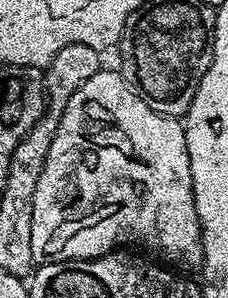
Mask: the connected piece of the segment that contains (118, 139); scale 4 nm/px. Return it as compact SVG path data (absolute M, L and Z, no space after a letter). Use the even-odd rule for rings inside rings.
M101 68L93 76L89 76L89 80L85 80L85 84L81 84L77 88L77 92L73 92L73 96L69 96L69 104L65 104L63 115L61 116L61 124L57 124L57 132L53 135L53 145L49 148L49 156L45 156L45 168L41 168L41 176L37 180L37 188L33 192L33 256L35 262L42 264L44 262L71 262L74 258L101 258L104 254L112 253L115 246L127 246L130 242L140 242L143 246L152 246L159 254L164 254L168 258L168 263L179 266L195 266L195 268L203 265L203 233L199 227L199 217L197 216L197 208L195 207L195 197L193 196L193 172L189 168L189 152L187 151L187 141L185 140L185 132L183 131L184 123L178 117L170 114L162 114L153 108L149 108L149 104L143 98L142 93L130 81L126 82L121 75L115 70L107 70Z

